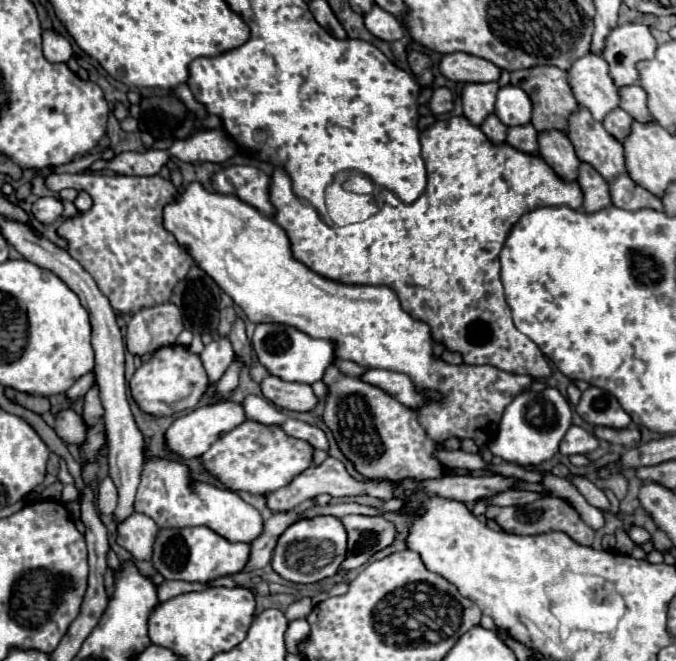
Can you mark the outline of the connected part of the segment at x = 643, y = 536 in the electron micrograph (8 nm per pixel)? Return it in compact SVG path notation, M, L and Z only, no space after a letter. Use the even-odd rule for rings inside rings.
M632 527L632 529L628 531L628 535L630 535L630 539L632 539L636 545L646 545L646 543L652 541L652 535L650 535L646 529L642 529L642 527Z

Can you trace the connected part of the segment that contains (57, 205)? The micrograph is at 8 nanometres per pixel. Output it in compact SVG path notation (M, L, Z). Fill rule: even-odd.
M40 197L32 205L32 217L40 223L54 223L62 215L62 203L56 197Z

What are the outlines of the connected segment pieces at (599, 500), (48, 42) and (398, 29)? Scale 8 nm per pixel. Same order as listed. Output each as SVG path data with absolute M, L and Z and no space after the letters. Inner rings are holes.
M572 477L570 481L578 487L578 491L586 497L586 501L588 501L590 505L594 505L594 507L598 507L598 509L604 509L604 511L610 509L610 501L606 499L604 491L598 489L590 479L586 479L586 477Z
M44 31L42 33L42 47L44 47L44 57L50 63L66 63L72 55L70 43L54 31Z
M376 5L368 15L364 15L364 23L372 35L376 35L378 39L390 41L390 43L398 41L406 35L406 29L402 27L402 23L398 23L394 15L390 15L388 11L384 11Z

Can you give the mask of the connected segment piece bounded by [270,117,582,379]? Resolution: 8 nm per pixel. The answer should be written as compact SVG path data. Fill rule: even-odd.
M450 117L434 123L422 131L420 141L422 157L428 169L426 191L412 205L406 205L394 193L382 189L378 195L378 215L348 227L328 227L310 205L304 205L304 201L292 193L290 177L276 167L270 183L270 203L276 209L274 221L288 235L292 257L314 273L338 283L386 285L394 289L402 309L410 317L428 323L432 339L448 351L460 353L466 365L494 365L508 373L548 379L552 371L546 357L538 345L522 335L512 323L512 313L500 281L498 253L522 213L530 213L530 209L538 209L542 205L566 205L570 209L580 209L580 187L576 183L564 183L542 161L542 157L516 151L508 143L492 145L482 129L472 125L466 117Z

